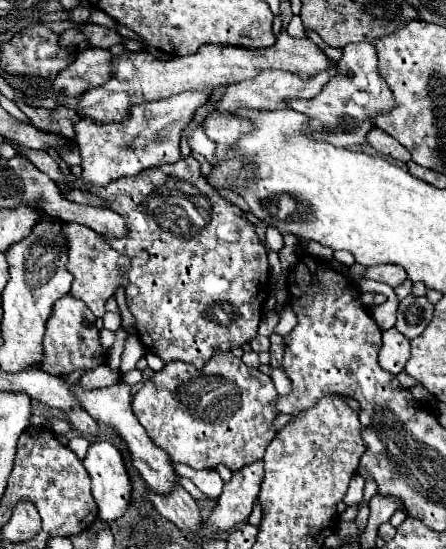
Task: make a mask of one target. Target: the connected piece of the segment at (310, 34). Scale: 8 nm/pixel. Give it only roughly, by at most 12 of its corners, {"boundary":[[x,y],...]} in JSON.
{"boundary":[[306,29],[313,40],[331,60],[338,62],[343,49],[328,46],[314,31]]}

